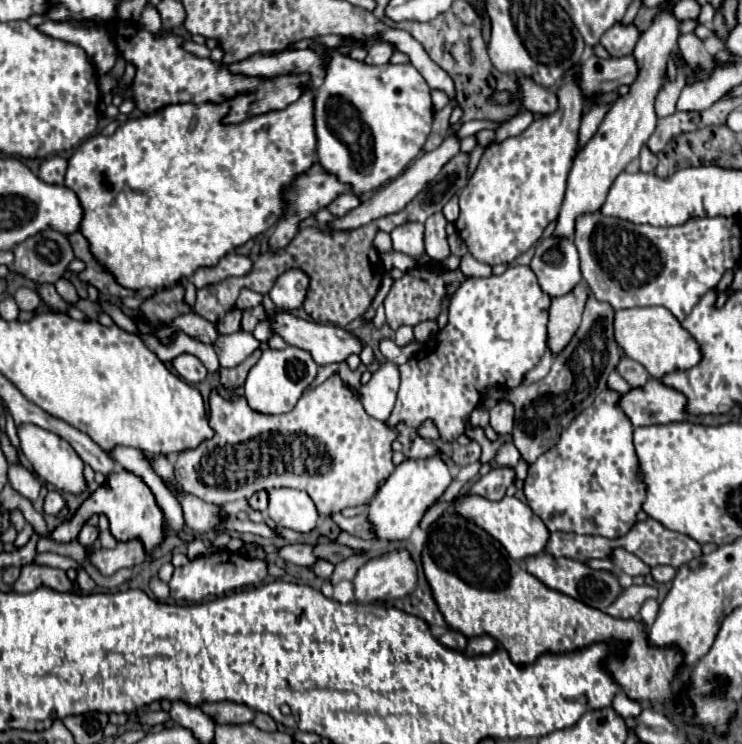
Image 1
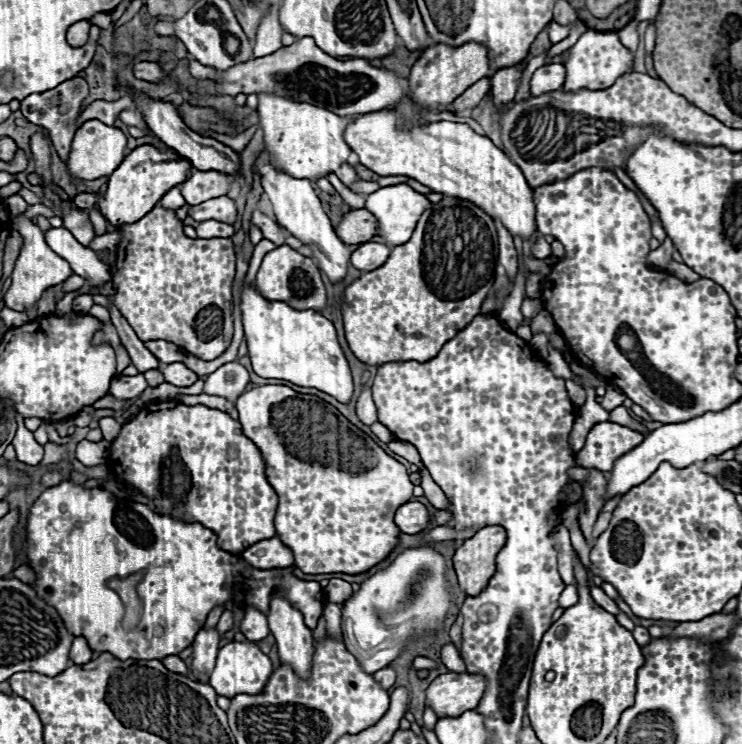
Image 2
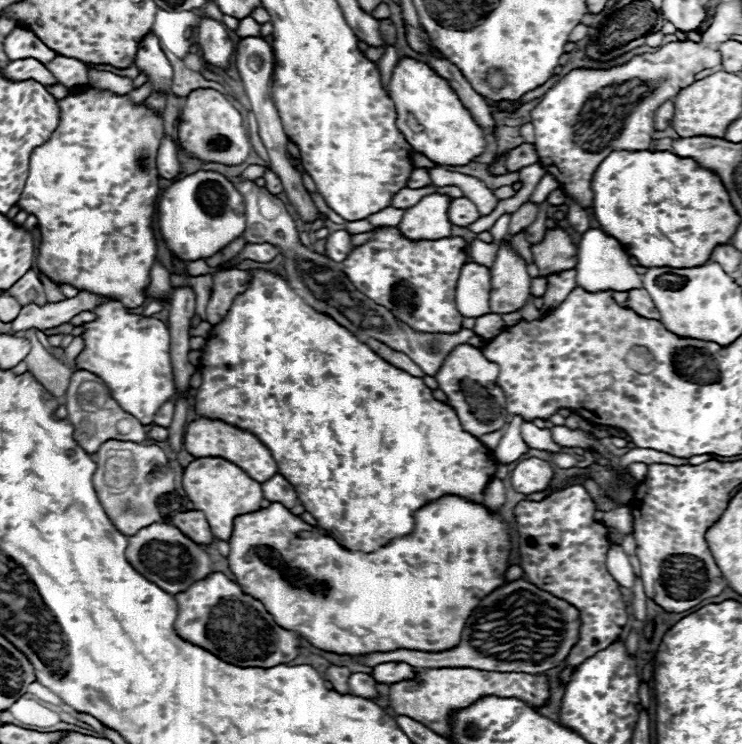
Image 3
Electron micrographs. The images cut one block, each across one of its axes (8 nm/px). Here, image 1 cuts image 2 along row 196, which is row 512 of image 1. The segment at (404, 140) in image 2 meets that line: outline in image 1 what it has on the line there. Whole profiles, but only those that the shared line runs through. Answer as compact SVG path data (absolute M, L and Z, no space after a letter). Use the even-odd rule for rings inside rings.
M460 496L454 500L452 510L456 514L472 520L480 528L484 528L488 534L492 534L508 550L510 558L516 562L526 560L528 556L540 556L550 538L550 530L544 526L544 522L528 508L528 504L520 502L518 498L504 496L500 502L492 502L492 500L486 500L480 496Z

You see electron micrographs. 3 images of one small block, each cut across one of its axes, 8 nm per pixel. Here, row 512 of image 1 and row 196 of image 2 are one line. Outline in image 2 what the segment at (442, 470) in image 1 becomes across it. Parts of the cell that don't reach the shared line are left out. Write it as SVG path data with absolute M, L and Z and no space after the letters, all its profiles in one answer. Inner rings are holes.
M394 184L372 192L366 198L366 210L378 222L378 234L386 246L394 248L412 236L420 214L432 206L424 194L406 184Z

